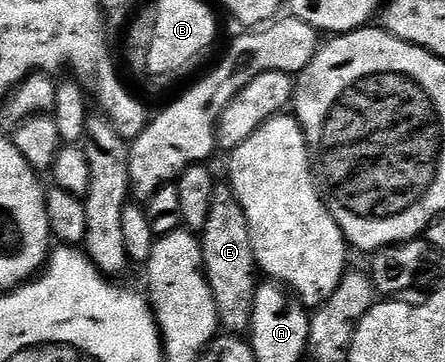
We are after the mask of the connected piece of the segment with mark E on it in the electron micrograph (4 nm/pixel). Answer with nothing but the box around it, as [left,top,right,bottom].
[201,187,261,333]

